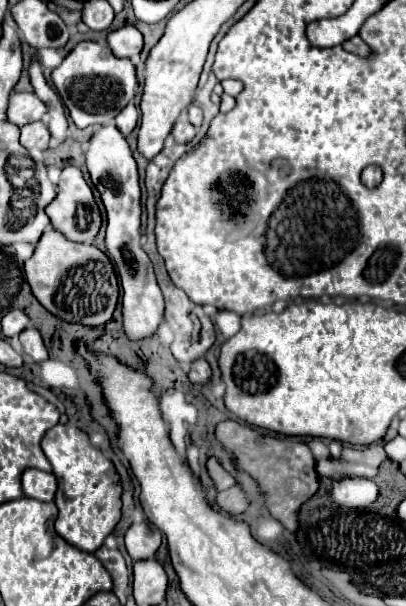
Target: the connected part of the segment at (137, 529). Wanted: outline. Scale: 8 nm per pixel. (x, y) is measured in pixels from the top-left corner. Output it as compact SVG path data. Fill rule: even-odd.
M131 524L125 530L125 548L133 560L153 558L161 544L161 534L149 524Z

